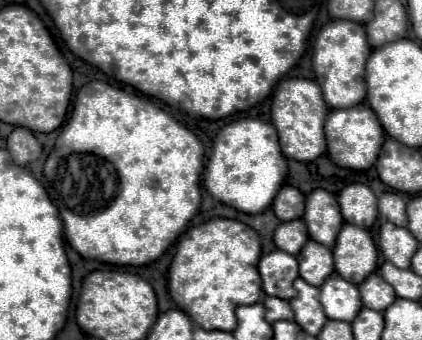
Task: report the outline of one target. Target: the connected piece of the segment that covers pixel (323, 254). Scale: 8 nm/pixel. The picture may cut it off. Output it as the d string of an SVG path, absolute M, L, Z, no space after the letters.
M308 239L296 259L300 263L300 277L314 287L320 287L322 281L334 271L332 251L312 239Z

